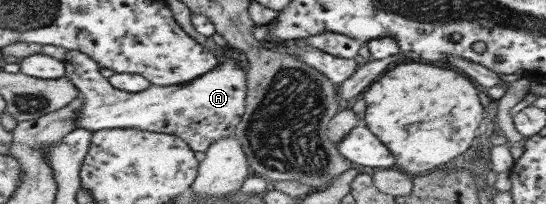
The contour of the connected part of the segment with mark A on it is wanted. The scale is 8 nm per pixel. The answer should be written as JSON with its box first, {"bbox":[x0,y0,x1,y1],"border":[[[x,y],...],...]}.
{"bbox":[66,50,248,152],"border":[[[78,50],[66,54],[66,77],[84,97],[77,128],[99,131],[104,129],[140,129],[173,134],[183,138],[195,151],[208,152],[215,142],[235,134],[247,110],[248,71],[234,58],[222,58],[212,73],[185,85],[155,86],[142,92],[126,92],[115,88],[102,76],[99,63]]]}

